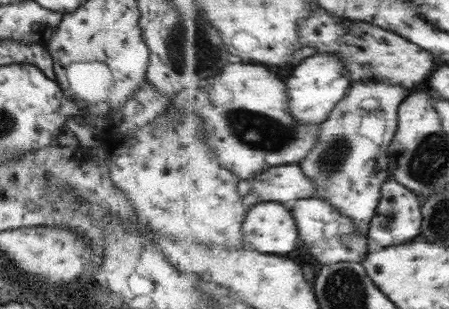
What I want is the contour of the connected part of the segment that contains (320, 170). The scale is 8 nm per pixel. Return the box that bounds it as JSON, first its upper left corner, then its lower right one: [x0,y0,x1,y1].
[299,78,409,235]

